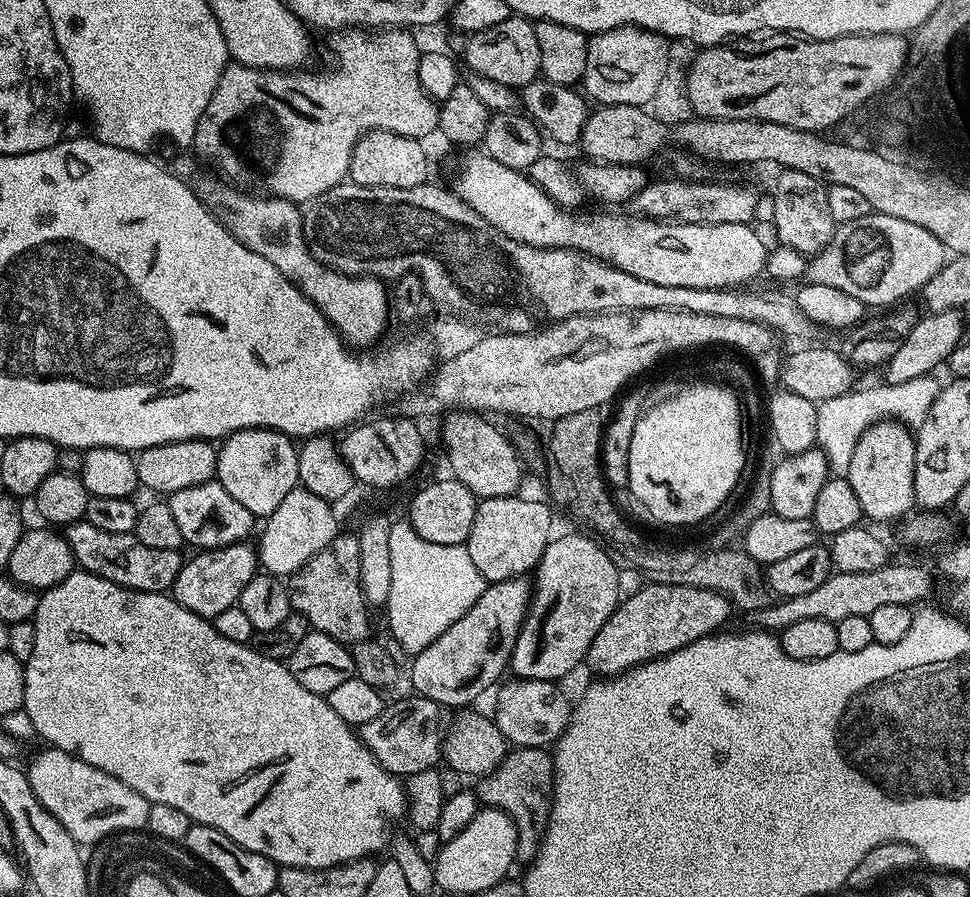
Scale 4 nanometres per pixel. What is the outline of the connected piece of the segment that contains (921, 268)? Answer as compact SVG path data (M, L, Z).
M872 212L857 223L839 225L829 244L807 261L806 276L811 283L834 286L836 290L850 294L850 298L858 298L858 302L869 309L884 310L899 305L896 303L906 299L911 292L912 295L919 293L924 284L930 282L934 274L938 274L945 262L946 249L938 238L934 238L934 234L930 234L930 230L922 230L922 226L914 226L914 222L905 222L903 218L890 218L890 214Z

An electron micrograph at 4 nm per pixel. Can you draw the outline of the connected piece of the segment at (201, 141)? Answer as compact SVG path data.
M354 28L343 33L344 36L336 44L336 65L328 68L325 72L304 72L305 70L277 70L274 68L255 68L245 64L229 63L224 69L222 78L210 98L210 106L202 114L202 118L196 127L196 133L191 142L191 147L196 148L196 152L204 160L209 160L217 168L219 175L225 181L233 185L243 185L243 180L248 184L253 184L253 189L259 190L263 195L277 200L290 200L297 206L307 205L316 199L323 192L329 192L334 186L345 183L349 179L348 171L350 170L350 160L352 151L360 137L365 136L368 132L377 132L386 130L394 134L403 136L414 136L425 138L439 129L439 114L441 105L426 94L422 88L422 82L418 82L418 62L422 55L421 49L416 49L416 40L411 31L403 28L386 28L383 30L365 30Z

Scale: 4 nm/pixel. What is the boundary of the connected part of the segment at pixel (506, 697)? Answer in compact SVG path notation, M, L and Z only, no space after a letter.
M512 678L509 684L499 685L494 719L509 745L517 748L543 748L555 745L566 730L573 705L568 704L559 683L551 680L522 680Z

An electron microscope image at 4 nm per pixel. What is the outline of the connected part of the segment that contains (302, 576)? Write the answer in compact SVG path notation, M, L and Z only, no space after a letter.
M337 534L326 550L318 550L310 562L287 577L286 583L293 613L301 616L311 631L330 634L330 638L349 646L369 639L370 607L359 580L359 538L356 534Z

